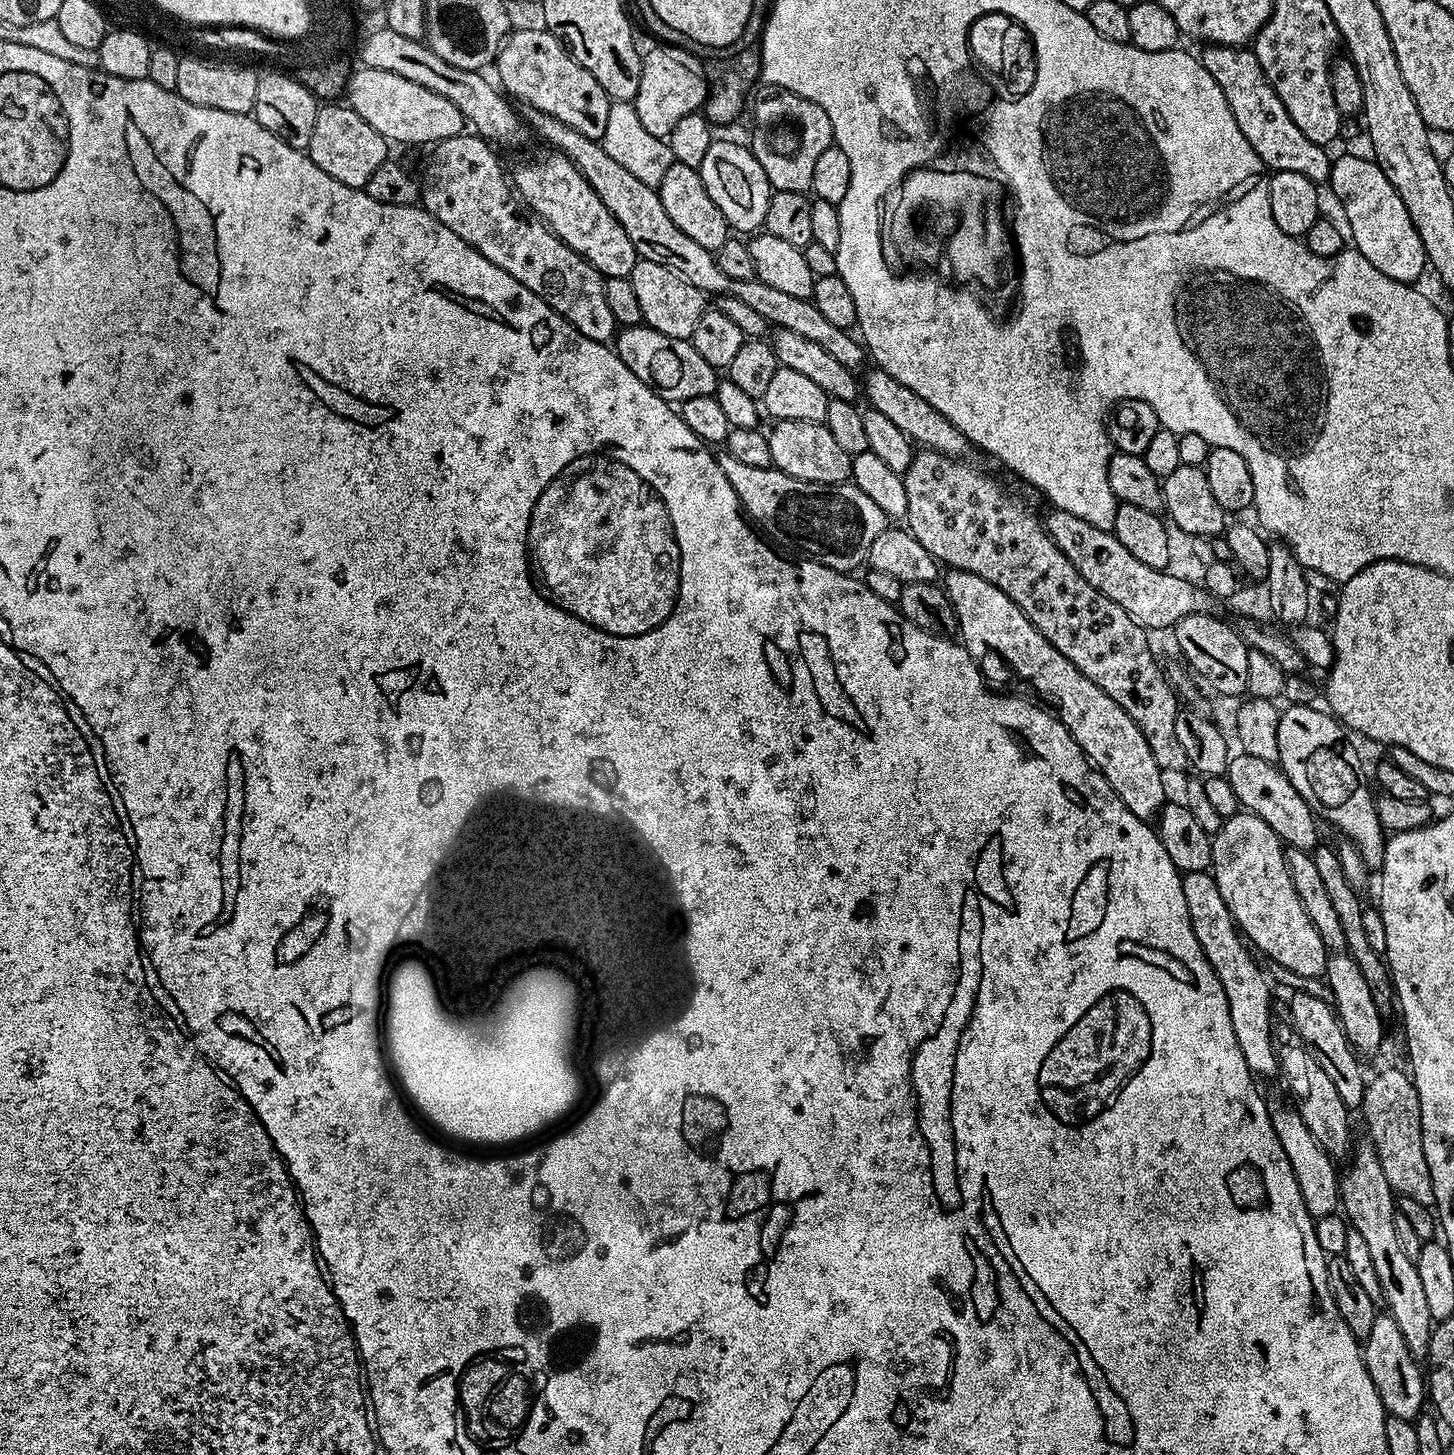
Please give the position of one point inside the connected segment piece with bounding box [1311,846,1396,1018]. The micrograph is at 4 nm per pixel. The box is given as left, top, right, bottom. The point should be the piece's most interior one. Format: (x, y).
(1346, 900)

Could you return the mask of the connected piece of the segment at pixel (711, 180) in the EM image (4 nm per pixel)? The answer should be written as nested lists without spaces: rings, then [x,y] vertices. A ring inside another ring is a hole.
[[[713,139],[710,150],[706,150],[706,158],[702,158],[702,166],[698,171],[706,186],[706,194],[714,198],[714,206],[722,210],[726,222],[735,231],[737,228],[737,233],[752,234],[763,229],[766,206],[770,202],[774,189],[766,178],[766,170],[758,166],[758,158],[754,158],[751,147],[744,145],[743,148],[732,140]]]

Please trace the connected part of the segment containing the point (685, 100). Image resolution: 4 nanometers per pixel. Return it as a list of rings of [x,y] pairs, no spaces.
[[[656,47],[660,48],[652,48],[649,52],[643,53],[642,78],[634,103],[638,118],[641,119],[646,131],[666,138],[674,130],[674,126],[678,126],[678,121],[686,118],[686,114],[700,112],[703,109],[708,98],[708,85],[705,83],[705,77],[699,71],[696,73],[687,64],[687,59],[681,58],[667,47]]]

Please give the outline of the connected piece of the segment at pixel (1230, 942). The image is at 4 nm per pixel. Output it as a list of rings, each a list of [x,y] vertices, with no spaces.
[[[1211,871],[1183,873],[1182,894],[1186,894],[1186,910],[1190,910],[1194,938],[1198,938],[1202,954],[1206,954],[1214,974],[1218,974],[1218,982],[1222,982],[1222,990],[1226,990],[1226,1002],[1230,1006],[1230,1026],[1234,1026],[1234,1038],[1238,1038],[1238,1046],[1242,1049],[1242,1058],[1246,1058],[1246,1066],[1250,1066],[1253,1077],[1275,1077],[1278,1065],[1272,1045],[1273,985],[1265,969],[1263,972],[1256,965],[1257,957],[1250,951],[1245,937],[1236,927],[1236,920],[1226,906],[1226,898],[1222,898],[1222,890],[1218,890],[1218,882]]]

